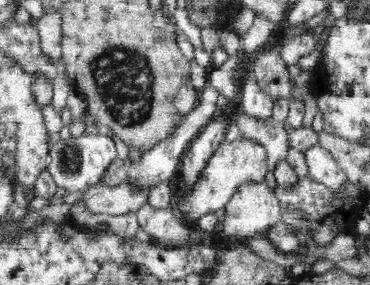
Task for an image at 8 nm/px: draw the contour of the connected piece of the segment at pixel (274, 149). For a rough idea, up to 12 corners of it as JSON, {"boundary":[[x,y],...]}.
{"boundary":[[239,106],[231,121],[241,134],[266,147],[269,174],[265,182],[277,186],[273,167],[286,159],[289,132],[272,117],[261,119]]}

